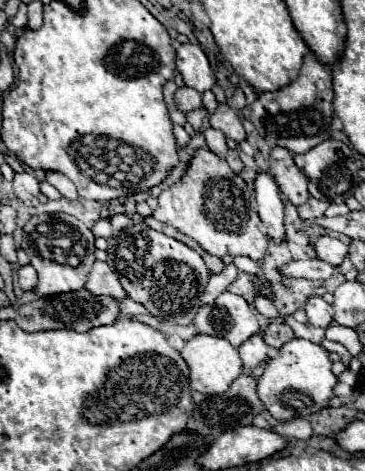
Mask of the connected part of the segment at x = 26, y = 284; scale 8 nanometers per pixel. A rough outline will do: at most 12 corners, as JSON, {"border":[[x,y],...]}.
{"border":[[33,266],[19,268],[21,290],[37,286],[37,272]]}

